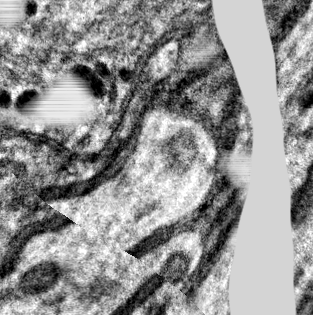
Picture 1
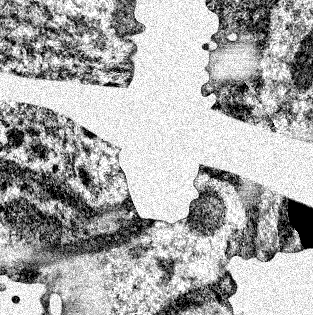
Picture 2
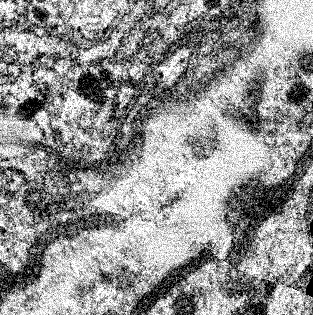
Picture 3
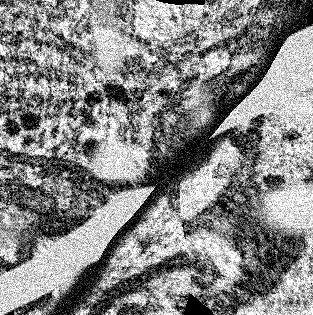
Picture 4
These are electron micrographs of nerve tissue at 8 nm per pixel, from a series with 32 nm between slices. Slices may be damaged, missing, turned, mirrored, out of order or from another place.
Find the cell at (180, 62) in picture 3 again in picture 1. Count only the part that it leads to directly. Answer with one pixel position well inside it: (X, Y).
(161, 65)

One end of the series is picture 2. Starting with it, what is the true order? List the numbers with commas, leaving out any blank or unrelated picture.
2, 4, 1, 3

